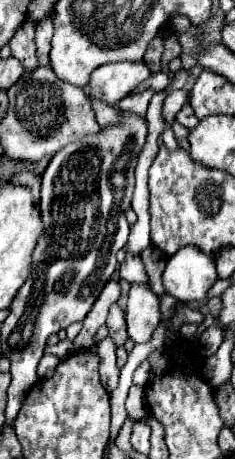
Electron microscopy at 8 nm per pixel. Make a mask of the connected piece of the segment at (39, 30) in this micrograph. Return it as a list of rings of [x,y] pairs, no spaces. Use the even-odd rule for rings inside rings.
[[[46,17],[36,23],[36,57],[38,65],[48,65],[48,53],[50,53],[50,41],[52,41],[52,19]]]

